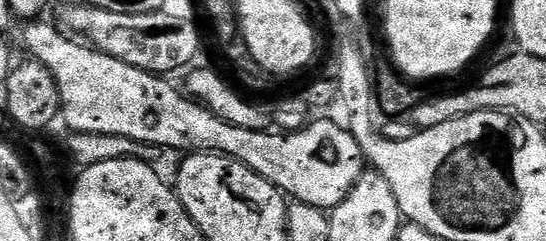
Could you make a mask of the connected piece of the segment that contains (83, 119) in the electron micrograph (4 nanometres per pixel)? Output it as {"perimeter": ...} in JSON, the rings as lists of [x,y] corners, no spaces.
{"perimeter":[[[31,21],[24,26],[27,28],[23,31],[23,43],[27,46],[26,54],[45,65],[49,73],[53,73],[61,97],[61,119],[72,127],[72,132],[129,137],[138,143],[162,147],[168,152],[227,155],[230,159],[241,161],[249,169],[256,171],[261,178],[268,179],[284,196],[324,209],[338,206],[364,173],[363,151],[346,126],[338,127],[327,119],[319,119],[316,123],[308,122],[298,131],[270,135],[272,132],[267,129],[254,131],[241,125],[226,123],[204,104],[184,94],[180,88],[179,92],[173,84],[167,83],[171,81],[166,78],[137,69],[125,61],[117,61],[117,57],[109,57],[104,51],[97,51],[86,42],[64,33],[58,26],[55,28],[53,24],[43,22]]]}

